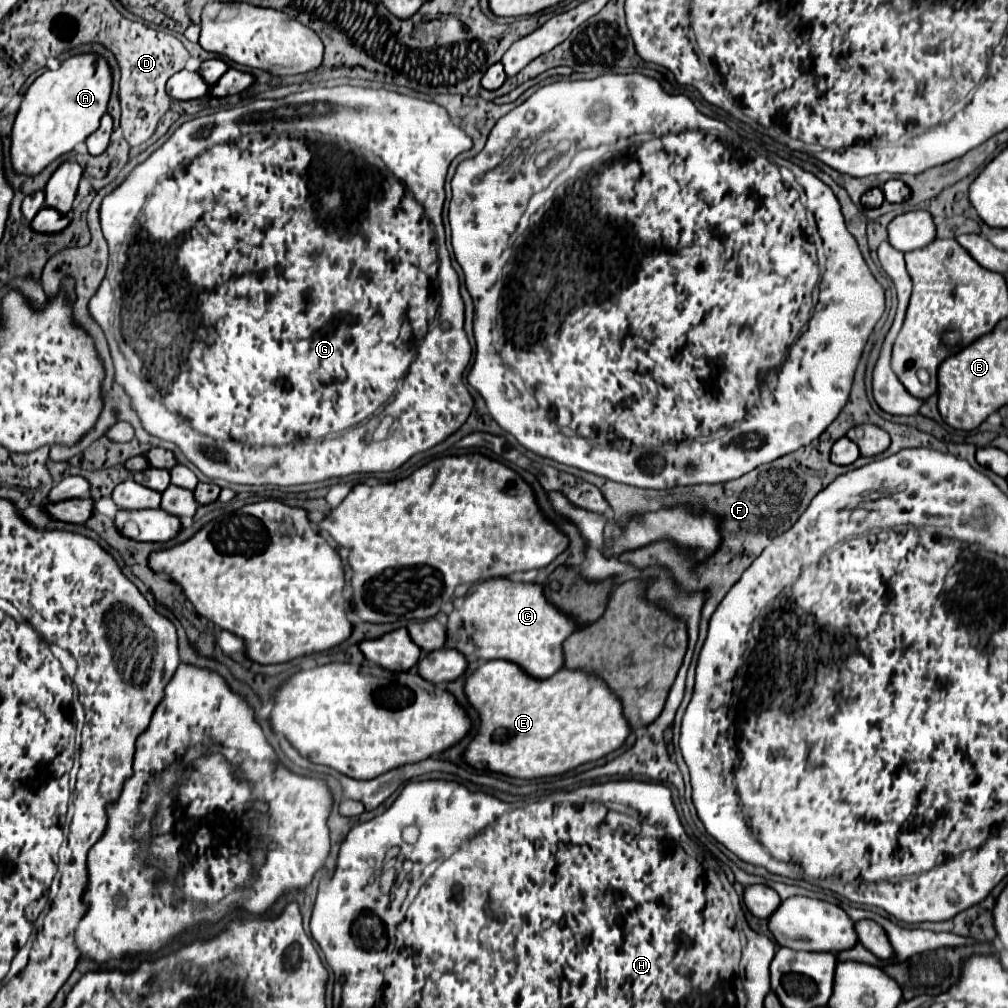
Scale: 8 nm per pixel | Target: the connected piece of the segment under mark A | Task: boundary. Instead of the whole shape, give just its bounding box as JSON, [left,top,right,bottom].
[11,53,111,175]

